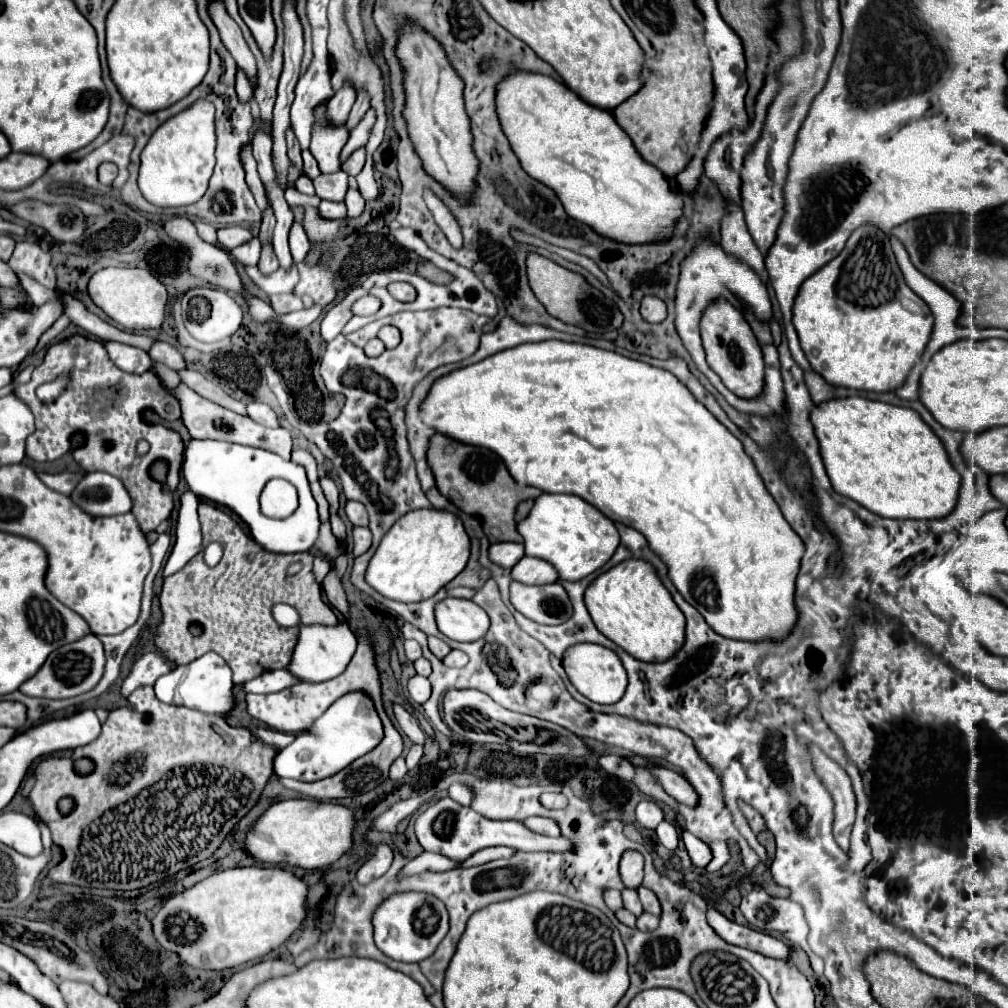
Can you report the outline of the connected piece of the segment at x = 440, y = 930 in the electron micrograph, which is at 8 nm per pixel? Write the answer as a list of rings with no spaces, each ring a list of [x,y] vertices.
[[[405,892],[389,896],[373,914],[373,928],[375,928],[375,944],[377,948],[401,962],[421,962],[429,958],[439,942],[449,932],[449,916],[445,904],[423,892]]]

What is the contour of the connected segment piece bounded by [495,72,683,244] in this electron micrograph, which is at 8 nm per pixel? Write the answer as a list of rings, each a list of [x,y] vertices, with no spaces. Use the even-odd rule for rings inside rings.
[[[515,72],[515,76],[507,76],[507,80],[499,84],[495,106],[499,122],[503,124],[503,134],[507,136],[511,150],[519,156],[523,170],[559,196],[567,216],[595,228],[595,232],[609,240],[623,240],[623,244],[647,244],[647,240],[673,236],[679,220],[679,204],[683,204],[683,200],[671,196],[671,186],[663,172],[653,164],[647,164],[639,152],[635,152],[627,132],[617,126],[611,112],[583,102],[565,84],[535,72]]]

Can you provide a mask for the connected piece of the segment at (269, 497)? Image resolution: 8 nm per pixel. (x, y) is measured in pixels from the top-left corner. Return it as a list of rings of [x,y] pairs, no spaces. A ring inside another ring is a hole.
[[[271,480],[263,492],[263,512],[271,518],[287,518],[297,510],[297,490],[287,480]]]

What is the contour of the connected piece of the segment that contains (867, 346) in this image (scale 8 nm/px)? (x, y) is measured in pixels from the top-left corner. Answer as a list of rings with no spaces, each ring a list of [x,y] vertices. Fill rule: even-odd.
[[[871,224],[859,226],[849,236],[843,252],[803,282],[793,306],[793,324],[811,368],[821,374],[827,384],[869,392],[891,392],[901,388],[911,368],[919,362],[933,332],[931,310],[905,284],[889,236]]]

